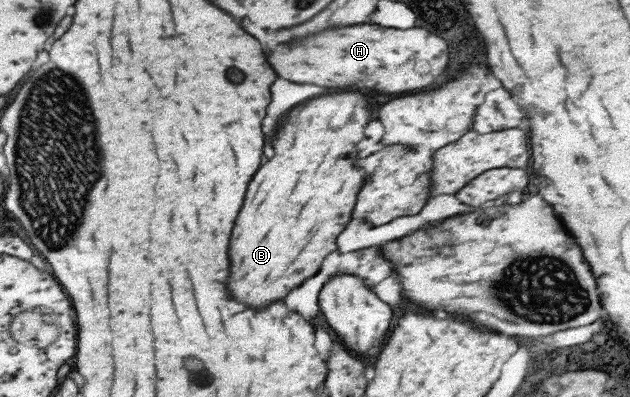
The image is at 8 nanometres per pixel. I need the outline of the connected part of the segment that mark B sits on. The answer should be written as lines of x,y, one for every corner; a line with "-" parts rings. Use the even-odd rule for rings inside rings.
341,90
313,98
303,106
291,108
281,120
271,138
273,156
259,166
247,184
243,206
231,230
227,248
231,280
227,284
227,290
231,290
235,302
241,302
255,310
281,300
287,290
299,286
305,278
315,274
323,258
335,250
335,238
349,222
355,198
363,182
361,169
355,166
355,144
363,138
363,128
367,122
367,96
359,90

